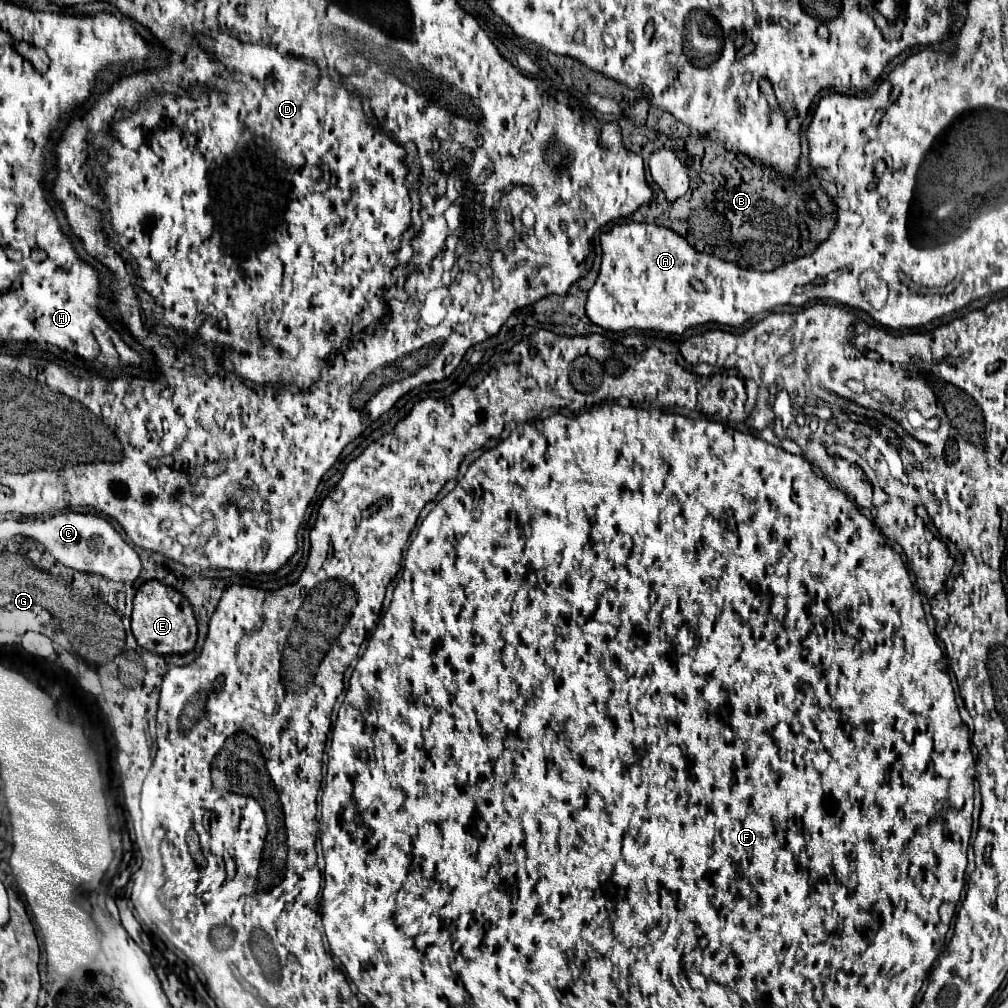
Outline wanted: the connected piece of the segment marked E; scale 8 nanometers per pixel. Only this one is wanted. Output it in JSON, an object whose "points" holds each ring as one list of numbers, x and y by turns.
{"points":[[155,579,141,583,135,593,131,629,137,643,157,655,189,653,197,641,197,621,189,599,173,587,167,587]]}

